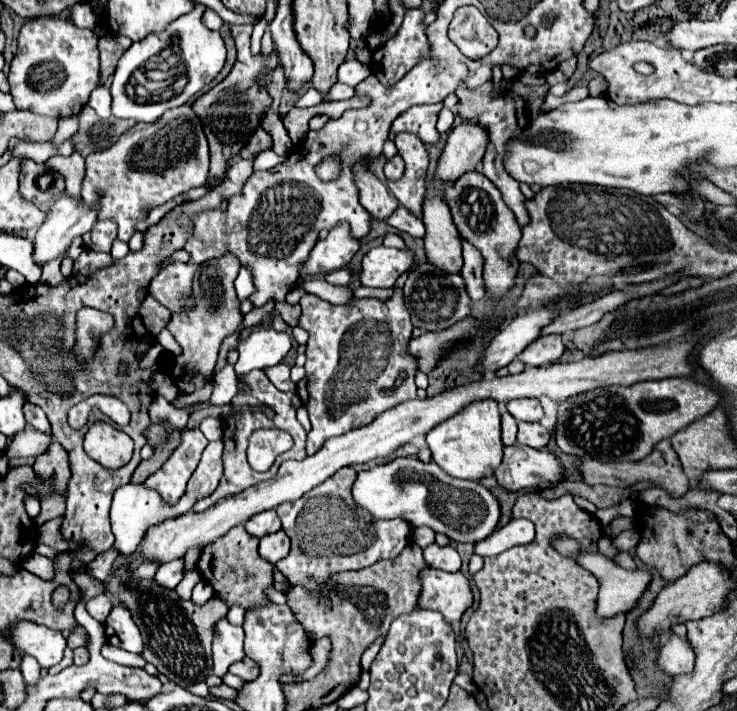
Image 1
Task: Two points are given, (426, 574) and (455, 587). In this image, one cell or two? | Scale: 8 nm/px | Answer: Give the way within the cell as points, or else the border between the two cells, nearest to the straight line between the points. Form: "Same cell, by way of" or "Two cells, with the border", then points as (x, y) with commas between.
Same cell, by way of (447, 587)

